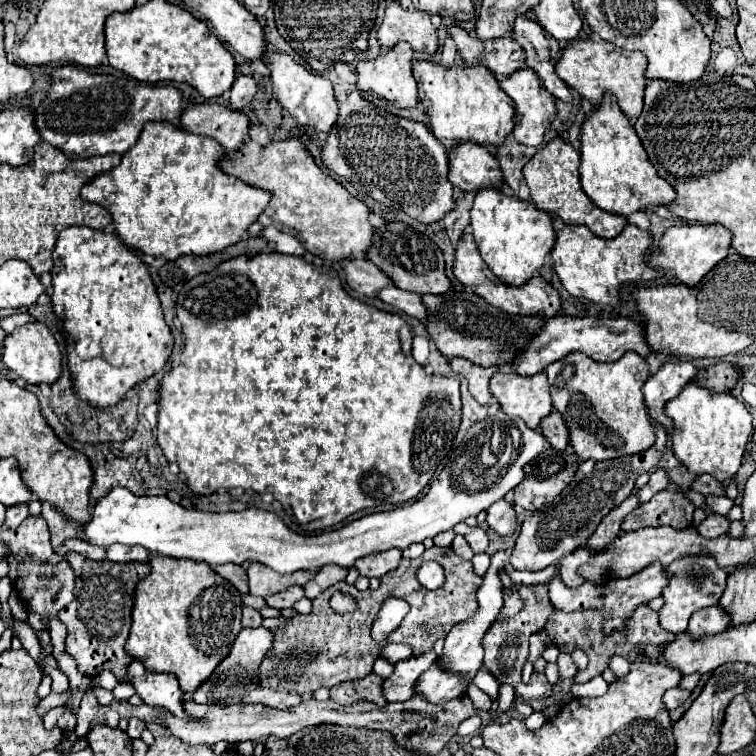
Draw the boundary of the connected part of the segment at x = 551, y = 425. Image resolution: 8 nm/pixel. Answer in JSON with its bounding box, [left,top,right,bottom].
[541,411,569,451]

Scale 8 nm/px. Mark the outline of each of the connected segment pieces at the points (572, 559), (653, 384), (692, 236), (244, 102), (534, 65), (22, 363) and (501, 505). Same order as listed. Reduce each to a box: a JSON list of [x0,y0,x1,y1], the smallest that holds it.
[[561,547,597,587],[645,361,697,435],[649,223,731,287],[229,75,257,109],[513,15,573,103],[3,321,63,385],[487,499,517,535]]

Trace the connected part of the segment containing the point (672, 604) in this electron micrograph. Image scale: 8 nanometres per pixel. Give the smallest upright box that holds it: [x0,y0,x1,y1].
[659,555,727,633]

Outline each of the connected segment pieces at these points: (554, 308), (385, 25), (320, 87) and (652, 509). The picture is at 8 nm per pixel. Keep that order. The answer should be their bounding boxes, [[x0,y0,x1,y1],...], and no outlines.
[[453,233,561,317],[377,1,437,53],[265,51,337,133],[623,491,695,531]]

